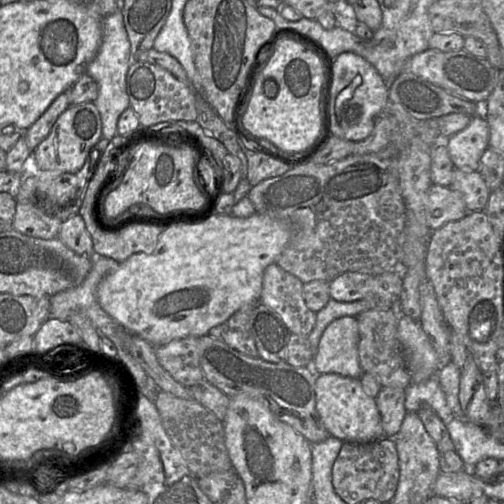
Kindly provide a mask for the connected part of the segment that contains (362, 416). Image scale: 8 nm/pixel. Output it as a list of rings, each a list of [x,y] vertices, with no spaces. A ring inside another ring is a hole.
[[[335,373],[320,374],[315,382],[316,411],[329,434],[343,442],[367,443],[384,437],[381,416],[375,398],[368,396],[360,378]]]

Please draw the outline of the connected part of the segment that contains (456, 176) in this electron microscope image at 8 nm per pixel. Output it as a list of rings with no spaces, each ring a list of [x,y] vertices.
[[[455,167],[449,187],[462,195],[468,212],[483,211],[491,193],[479,171],[463,171]]]

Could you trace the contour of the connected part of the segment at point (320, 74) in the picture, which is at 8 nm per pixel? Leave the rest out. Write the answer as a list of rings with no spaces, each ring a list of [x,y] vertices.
[[[295,38],[280,39],[272,58],[256,77],[252,96],[242,118],[244,127],[254,135],[267,138],[282,150],[298,152],[312,147],[325,131],[325,79],[326,62],[317,49]]]

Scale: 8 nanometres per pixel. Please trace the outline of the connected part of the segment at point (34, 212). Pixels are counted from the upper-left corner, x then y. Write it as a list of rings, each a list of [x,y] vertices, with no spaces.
[[[17,203],[13,229],[30,237],[53,239],[58,237],[62,222],[31,203]]]

